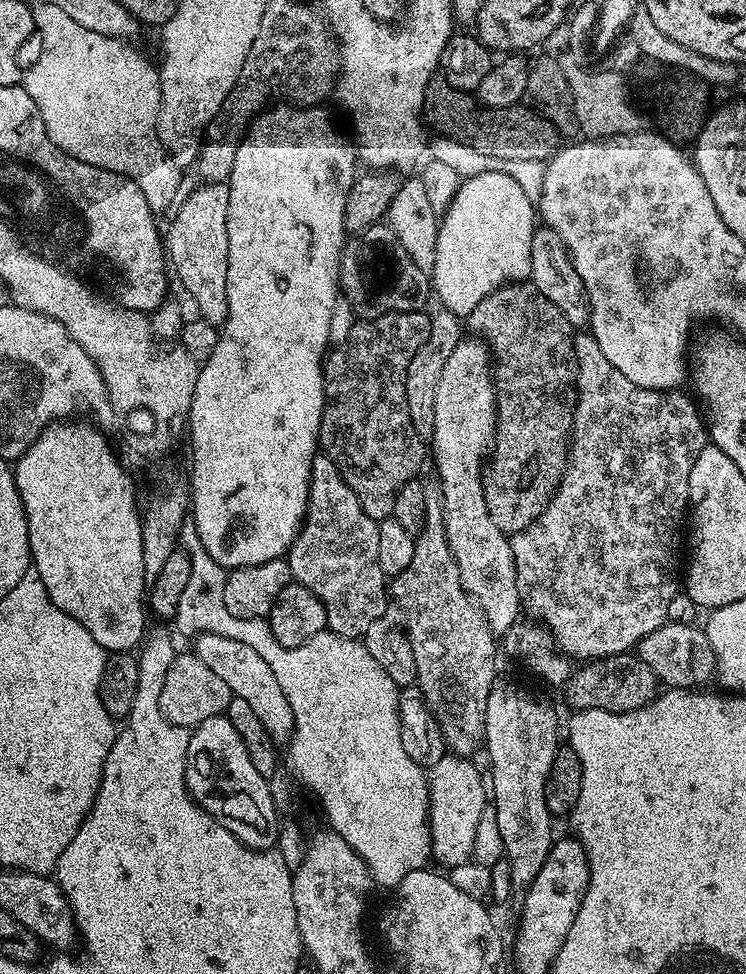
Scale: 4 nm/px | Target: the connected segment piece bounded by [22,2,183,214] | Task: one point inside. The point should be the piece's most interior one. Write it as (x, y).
(100, 101)

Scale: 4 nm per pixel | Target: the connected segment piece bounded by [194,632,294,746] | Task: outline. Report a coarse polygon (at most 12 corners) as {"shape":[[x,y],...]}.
{"shape":[[209,632],[195,656],[250,702],[273,742],[287,745],[294,714],[274,670],[243,642]]}

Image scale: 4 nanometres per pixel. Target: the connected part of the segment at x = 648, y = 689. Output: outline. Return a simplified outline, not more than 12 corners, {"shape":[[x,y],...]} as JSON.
{"shape":[[635,654],[592,658],[562,688],[577,713],[623,714],[658,695]]}

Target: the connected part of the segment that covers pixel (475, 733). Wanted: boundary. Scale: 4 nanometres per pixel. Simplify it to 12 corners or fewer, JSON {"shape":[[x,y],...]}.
{"shape":[[439,487],[391,581],[445,745],[484,742],[498,640],[460,581]]}

